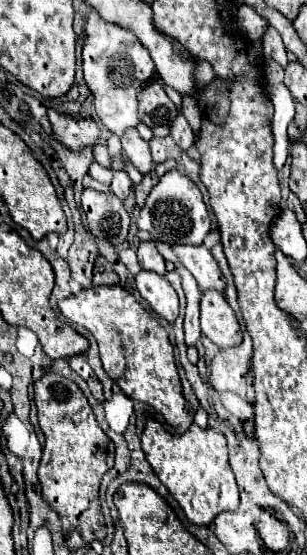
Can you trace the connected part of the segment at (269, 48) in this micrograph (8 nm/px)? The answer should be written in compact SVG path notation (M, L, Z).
M275 28L265 30L265 34L261 38L261 44L263 44L263 56L275 58L275 62L279 62L283 68L287 66L287 52L285 52L281 36Z

